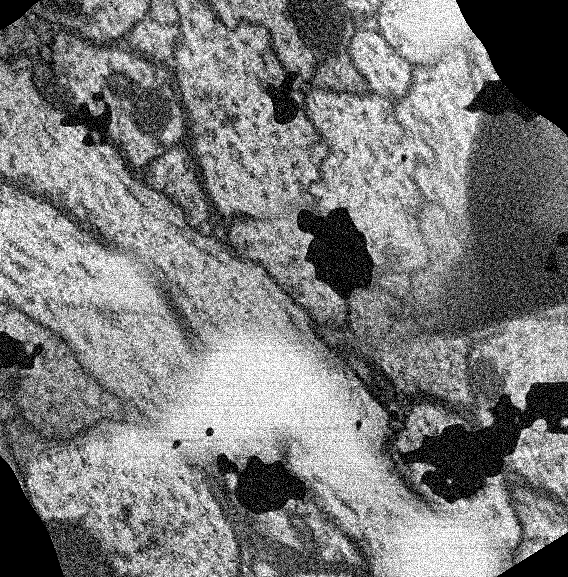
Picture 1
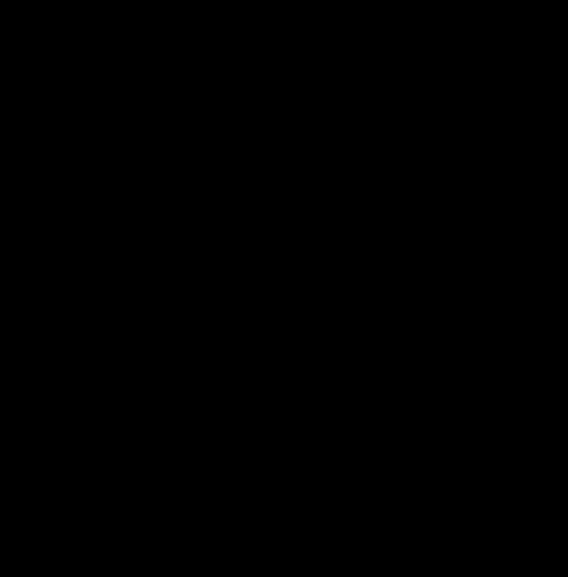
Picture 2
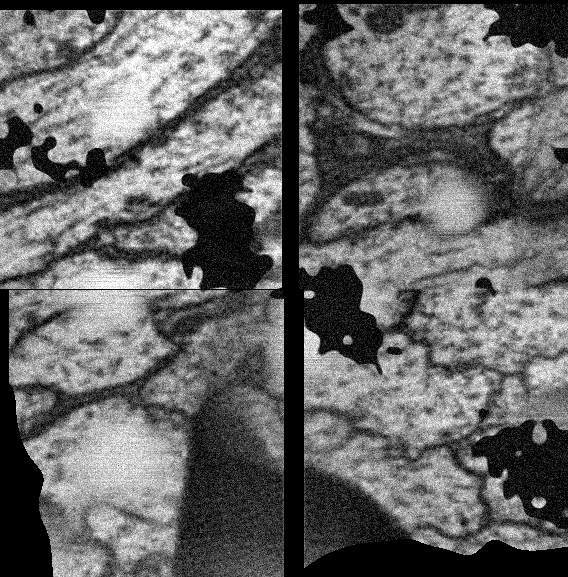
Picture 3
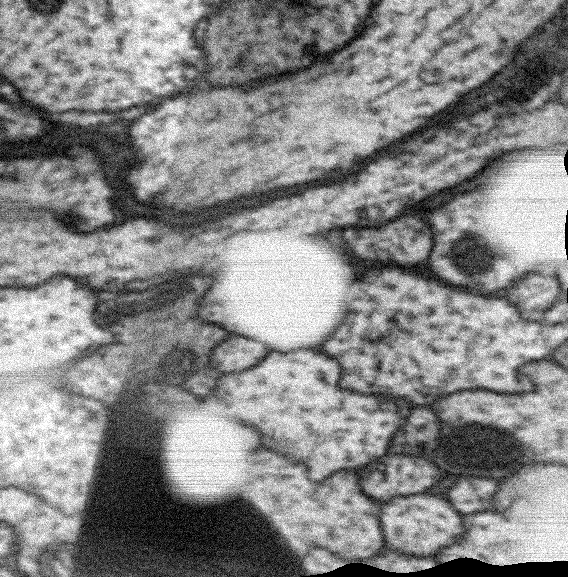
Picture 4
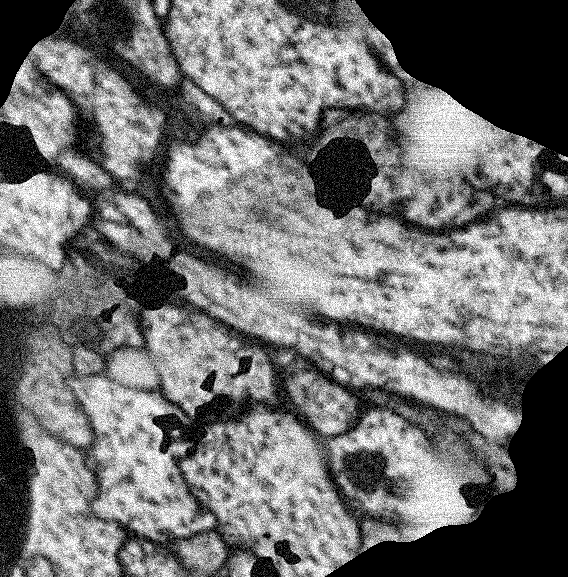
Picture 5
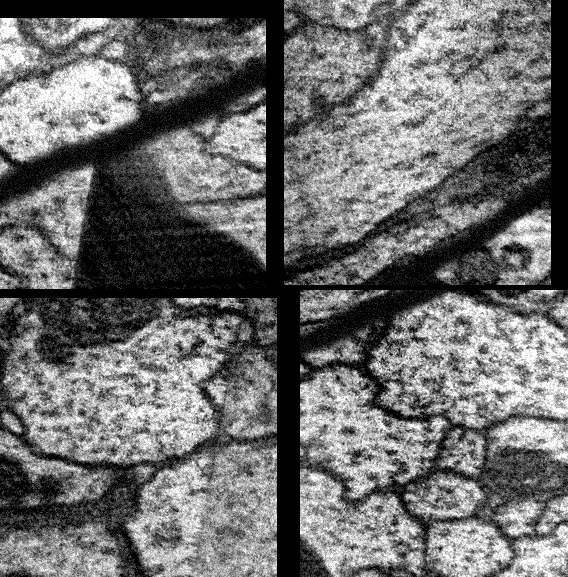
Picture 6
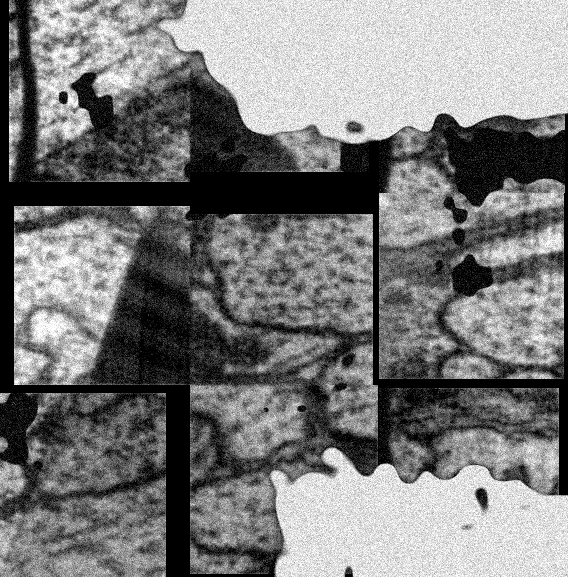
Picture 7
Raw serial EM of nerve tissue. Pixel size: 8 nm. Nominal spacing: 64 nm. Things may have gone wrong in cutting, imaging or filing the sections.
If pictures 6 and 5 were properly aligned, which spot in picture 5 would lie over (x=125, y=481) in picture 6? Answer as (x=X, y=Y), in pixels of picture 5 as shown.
(x=200, y=108)

